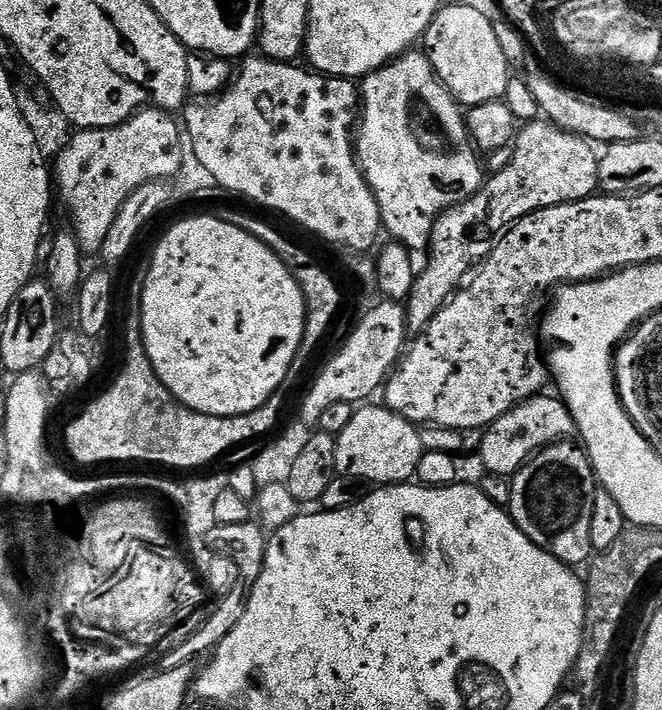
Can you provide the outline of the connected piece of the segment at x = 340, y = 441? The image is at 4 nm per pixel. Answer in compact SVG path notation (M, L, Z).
M360 406L353 411L350 422L346 424L346 428L340 431L339 435L336 436L336 471L341 477L347 478L349 481L352 480L369 480L372 486L391 486L394 484L402 484L411 481L416 474L416 467L420 461L421 456L424 455L425 450L420 441L420 434L417 425L413 424L412 421L406 419L404 416L400 416L397 412L390 411L387 406L379 406L380 408L364 408L368 406Z

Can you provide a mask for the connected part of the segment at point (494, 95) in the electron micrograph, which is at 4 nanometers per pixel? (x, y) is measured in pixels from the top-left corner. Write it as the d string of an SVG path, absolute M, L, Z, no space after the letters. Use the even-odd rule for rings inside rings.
M469 2L443 5L422 37L424 52L440 80L458 104L476 107L501 100L510 79L510 67L491 21Z

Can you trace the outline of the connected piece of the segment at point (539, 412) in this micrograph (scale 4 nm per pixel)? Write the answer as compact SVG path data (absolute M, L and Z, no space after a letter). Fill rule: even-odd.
M541 394L523 400L483 429L479 454L488 474L511 478L541 448L577 435L576 423L564 401L559 395L548 395Z

